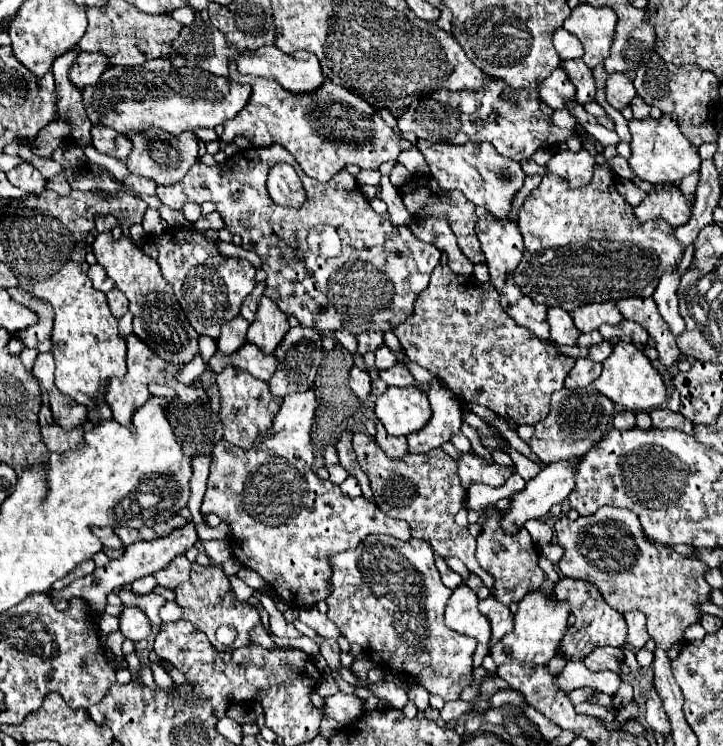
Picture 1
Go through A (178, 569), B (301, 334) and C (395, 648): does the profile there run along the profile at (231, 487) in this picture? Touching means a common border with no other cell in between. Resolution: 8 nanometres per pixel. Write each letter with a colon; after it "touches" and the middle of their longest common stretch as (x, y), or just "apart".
A: apart
B: touches (297, 391)
C: touches (358, 544)

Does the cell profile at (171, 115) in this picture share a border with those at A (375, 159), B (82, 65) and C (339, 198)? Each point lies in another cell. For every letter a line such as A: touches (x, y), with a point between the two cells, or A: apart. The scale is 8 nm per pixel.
A: touches (248, 100)
B: touches (97, 81)
C: apart

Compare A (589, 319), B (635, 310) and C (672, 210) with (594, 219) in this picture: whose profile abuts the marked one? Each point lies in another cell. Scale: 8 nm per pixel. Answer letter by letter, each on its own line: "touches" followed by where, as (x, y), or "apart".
A: touches (593, 302)
B: touches (635, 296)
C: touches (652, 219)

